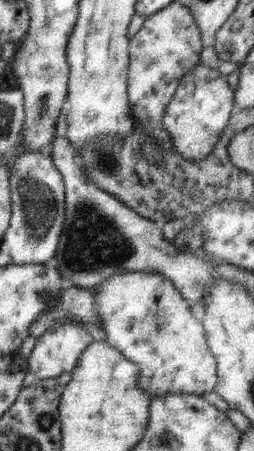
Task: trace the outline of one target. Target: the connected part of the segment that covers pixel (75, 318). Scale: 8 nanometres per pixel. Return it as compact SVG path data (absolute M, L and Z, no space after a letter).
M66 286L64 290L62 289L59 301L56 301L52 312L48 310L38 316L34 322L31 322L28 326L28 333L38 338L55 323L63 323L64 321L72 321L82 325L93 340L98 342L107 340L101 318L97 313L96 292L92 292L90 289L84 290Z

